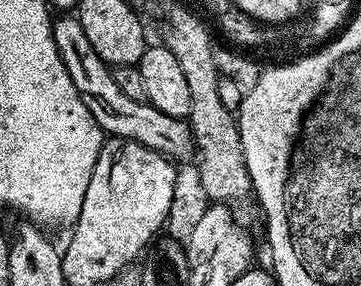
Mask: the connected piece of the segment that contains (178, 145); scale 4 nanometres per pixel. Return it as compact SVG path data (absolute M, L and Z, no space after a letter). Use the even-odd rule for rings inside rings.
M56 16L51 30L57 43L57 51L65 63L65 71L69 71L69 79L73 79L75 91L81 95L85 107L89 107L89 115L93 115L104 134L141 143L176 163L187 161L190 157L192 160L196 156L195 140L186 120L165 115L165 111L157 111L157 107L146 101L129 99L117 88L117 79L113 79L111 74L112 66L106 65L101 55L93 51L93 43L85 39L85 27L81 27L78 16Z

